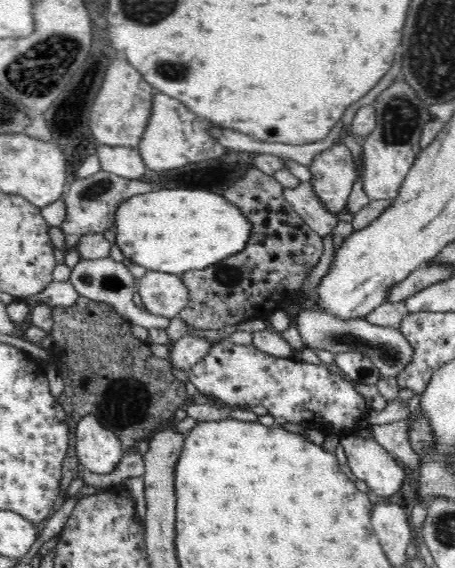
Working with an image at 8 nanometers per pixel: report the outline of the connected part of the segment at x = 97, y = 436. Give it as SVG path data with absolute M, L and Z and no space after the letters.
M85 416L75 428L75 448L82 466L95 474L113 472L123 456L121 442L93 416Z

